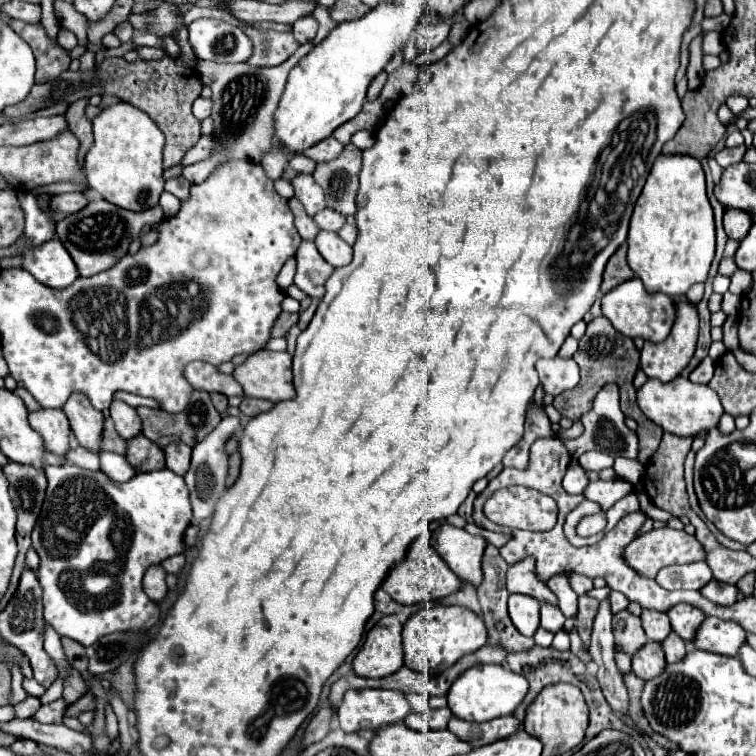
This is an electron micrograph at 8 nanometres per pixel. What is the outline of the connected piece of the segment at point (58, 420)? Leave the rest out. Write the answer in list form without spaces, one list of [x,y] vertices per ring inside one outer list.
[[[39,409],[29,413],[31,427],[45,439],[51,453],[65,455],[69,449],[69,419],[63,409]]]

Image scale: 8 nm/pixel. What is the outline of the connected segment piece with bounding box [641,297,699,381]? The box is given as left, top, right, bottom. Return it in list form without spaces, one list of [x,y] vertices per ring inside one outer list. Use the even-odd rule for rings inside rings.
[[[683,297],[683,299],[677,299],[675,313],[677,313],[675,315],[675,325],[673,325],[669,337],[665,341],[661,341],[661,343],[647,341],[645,347],[641,349],[641,369],[645,371],[647,377],[655,377],[659,381],[671,381],[687,367],[689,359],[693,357],[695,343],[697,343],[697,329],[699,329],[697,307],[687,297]]]

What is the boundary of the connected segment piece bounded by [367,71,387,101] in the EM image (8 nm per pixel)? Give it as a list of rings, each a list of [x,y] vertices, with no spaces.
[[[385,71],[379,73],[379,77],[375,77],[375,81],[371,81],[371,85],[369,85],[369,93],[367,93],[367,101],[375,101],[375,99],[379,97],[379,93],[381,93],[385,81],[387,81],[387,73],[385,73]]]

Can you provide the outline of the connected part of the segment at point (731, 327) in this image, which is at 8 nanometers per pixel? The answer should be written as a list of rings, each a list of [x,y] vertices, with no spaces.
[[[727,317],[725,323],[723,323],[723,343],[729,351],[735,351],[739,349],[739,337],[737,337],[737,319],[735,317]]]

